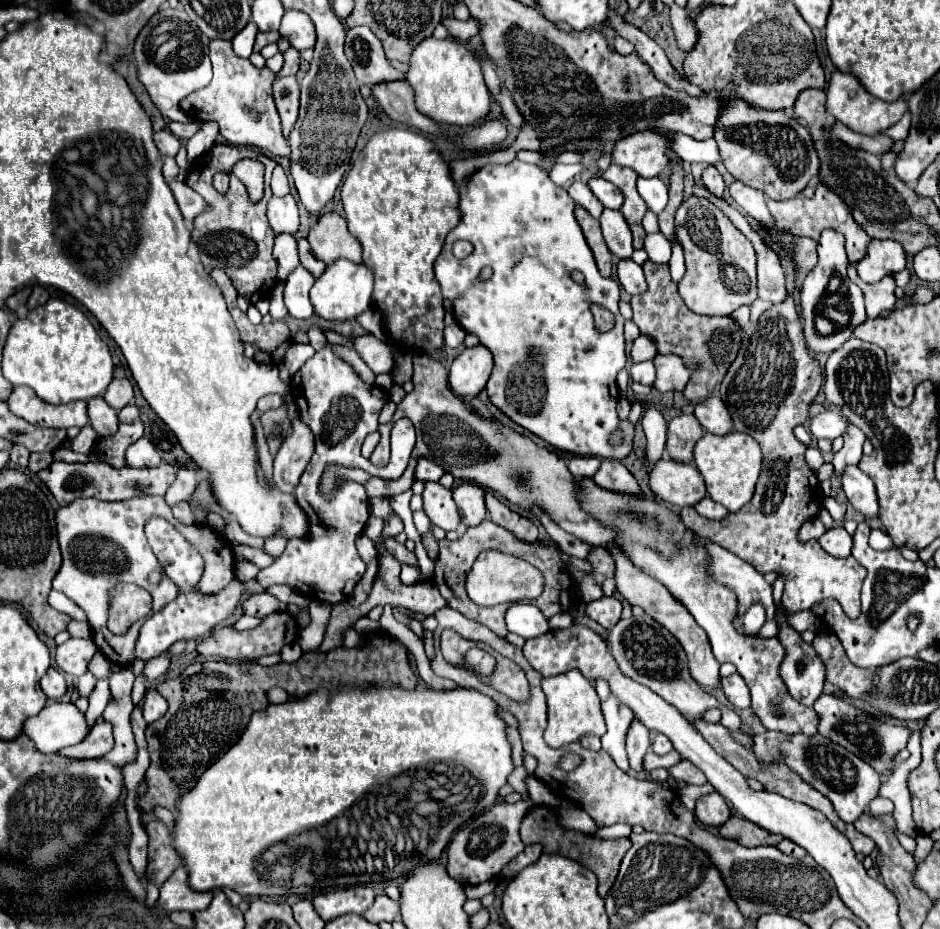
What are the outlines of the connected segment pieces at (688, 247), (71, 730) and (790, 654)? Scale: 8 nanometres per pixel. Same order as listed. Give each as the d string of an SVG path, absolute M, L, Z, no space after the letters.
M687 198L675 214L675 236L685 250L687 272L679 282L685 304L707 316L729 316L739 306L757 298L755 250L753 244L733 226L733 222L707 198Z
M51 702L37 716L27 718L27 722L23 726L23 732L35 742L37 750L41 750L41 752L59 752L61 748L79 744L81 740L85 740L89 730L91 728L87 724L85 712L77 710L73 702Z
M777 578L775 584L773 584L773 600L777 604L777 614L775 614L775 620L777 620L777 628L779 628L779 634L777 638L781 640L781 644L785 644L785 660L781 662L781 678L785 682L785 686L789 688L789 694L805 704L805 706L813 706L813 702L819 698L821 690L823 690L823 682L825 682L825 666L823 662L819 660L819 656L815 654L813 646L811 644L805 644L799 636L799 632L787 622L787 616L781 612L779 604L781 604L781 594L783 594L783 578Z

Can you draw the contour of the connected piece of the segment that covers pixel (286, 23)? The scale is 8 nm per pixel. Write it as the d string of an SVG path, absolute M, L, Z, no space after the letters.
M287 10L285 12L279 34L289 38L291 46L297 48L297 50L313 48L313 44L317 40L317 32L315 32L309 16L305 16L303 12L297 12L297 10Z

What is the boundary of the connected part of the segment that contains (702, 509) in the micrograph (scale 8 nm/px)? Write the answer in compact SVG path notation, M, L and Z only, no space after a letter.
M705 496L705 498L695 506L695 510L697 510L701 516L709 518L709 520L721 520L721 518L727 516L727 510L725 510L721 504L713 502L709 496Z

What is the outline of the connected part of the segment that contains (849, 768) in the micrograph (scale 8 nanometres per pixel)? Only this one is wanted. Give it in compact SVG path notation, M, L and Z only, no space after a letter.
M763 732L753 736L755 740L755 754L761 758L761 762L767 762L769 756L777 756L779 752L785 754L785 762L803 776L805 782L809 782L815 790L819 790L823 796L827 796L839 818L847 824L855 822L859 814L863 814L869 806L869 802L879 794L881 786L881 776L861 758L845 750L843 746L831 742L829 738L823 736L787 736L779 732Z

